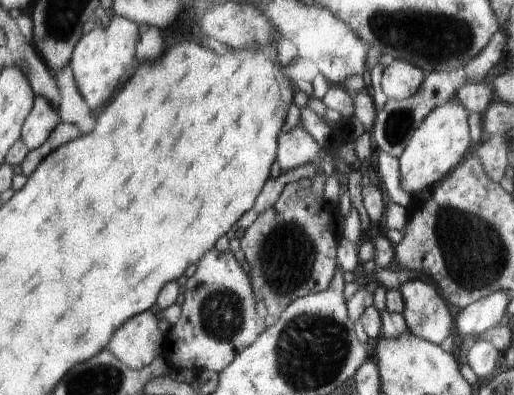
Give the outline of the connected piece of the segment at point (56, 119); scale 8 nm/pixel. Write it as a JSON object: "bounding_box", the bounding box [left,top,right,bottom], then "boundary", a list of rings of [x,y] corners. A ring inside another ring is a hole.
{"bounding_box":[20,95,61,150],"boundary":[[[36,95],[33,109],[22,126],[20,141],[29,150],[40,147],[50,137],[54,128],[61,122],[57,108],[44,97]]]}

